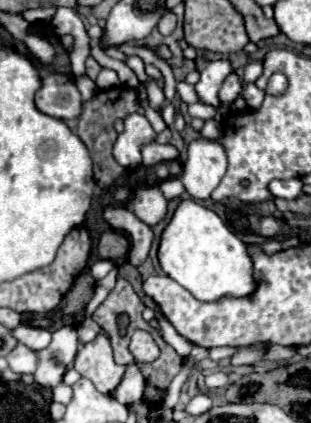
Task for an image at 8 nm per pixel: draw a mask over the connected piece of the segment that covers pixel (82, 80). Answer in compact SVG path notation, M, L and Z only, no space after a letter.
M86 74L76 76L76 78L74 78L74 82L76 82L76 88L80 90L80 94L82 94L82 98L84 98L84 100L92 98L92 94L96 92L96 84L94 84Z

